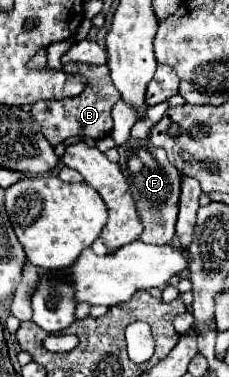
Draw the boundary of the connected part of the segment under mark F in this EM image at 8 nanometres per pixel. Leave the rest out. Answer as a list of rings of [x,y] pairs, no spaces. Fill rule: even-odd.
[[[128,139],[118,147],[120,151],[120,167],[132,187],[132,197],[144,225],[140,241],[152,245],[170,243],[174,237],[176,217],[178,217],[178,201],[180,201],[180,171],[168,161],[166,151],[160,147],[152,147],[150,139]]]

